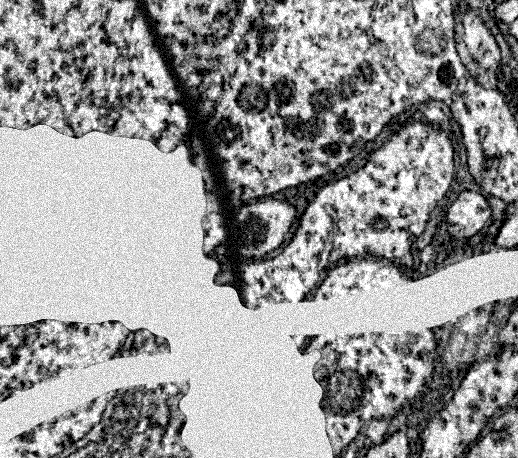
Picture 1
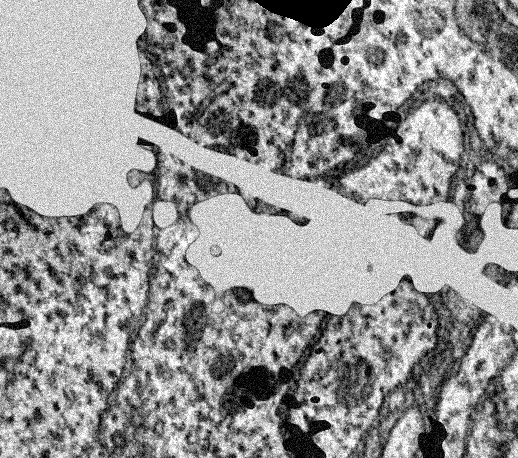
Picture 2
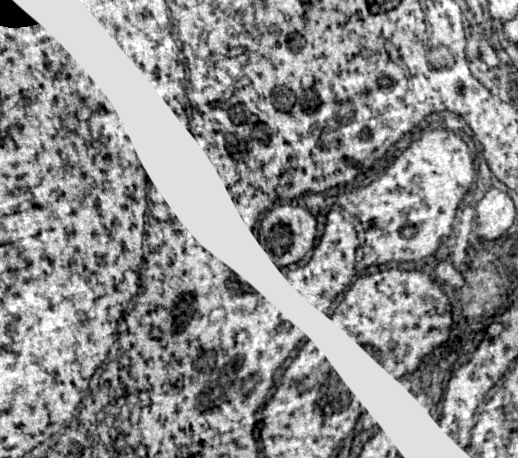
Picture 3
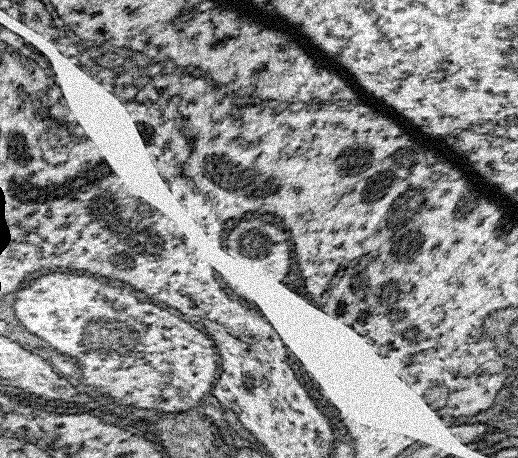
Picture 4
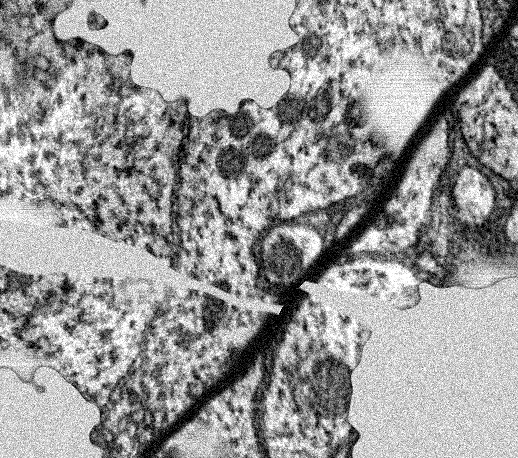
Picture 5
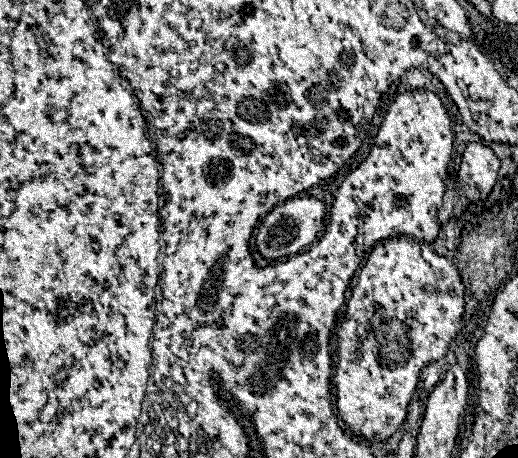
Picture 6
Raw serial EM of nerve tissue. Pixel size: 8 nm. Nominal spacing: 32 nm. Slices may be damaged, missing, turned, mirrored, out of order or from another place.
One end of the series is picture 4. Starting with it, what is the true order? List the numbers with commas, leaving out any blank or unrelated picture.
4, 6, 1, 5, 3, 2

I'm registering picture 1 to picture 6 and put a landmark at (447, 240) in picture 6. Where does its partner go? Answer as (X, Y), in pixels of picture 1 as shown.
(420, 264)

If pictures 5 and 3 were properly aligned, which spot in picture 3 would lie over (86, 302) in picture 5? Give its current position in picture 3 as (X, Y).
(64, 275)

